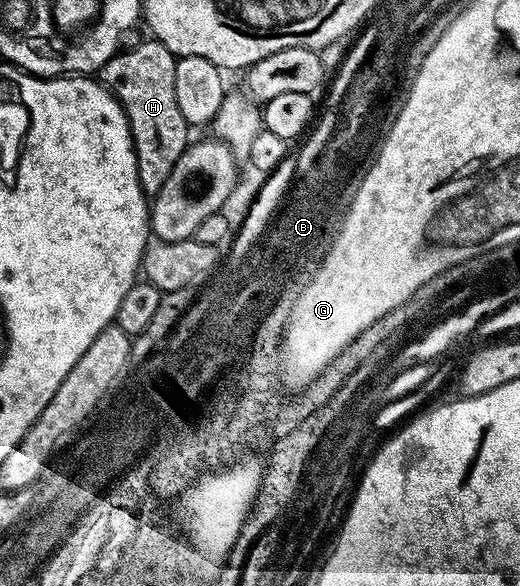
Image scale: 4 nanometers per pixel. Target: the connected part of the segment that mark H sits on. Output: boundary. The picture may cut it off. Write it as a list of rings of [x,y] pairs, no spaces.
[[[147,39],[133,48],[125,47],[109,58],[101,66],[98,79],[126,114],[132,131],[132,145],[136,151],[138,182],[145,196],[154,198],[158,190],[166,186],[170,170],[174,170],[178,158],[182,158],[184,149],[188,147],[190,126],[186,118],[182,118],[178,98],[174,95],[174,70],[178,57],[166,50],[160,40]]]

